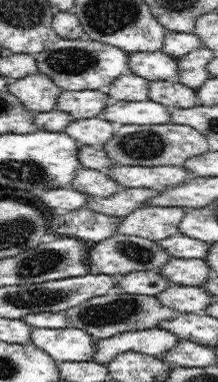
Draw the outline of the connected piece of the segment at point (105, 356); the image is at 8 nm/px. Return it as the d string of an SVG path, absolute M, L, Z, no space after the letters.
M160 328L129 331L98 340L94 356L96 363L107 364L116 355L136 351L149 356L160 357L170 351L180 340L177 335Z

